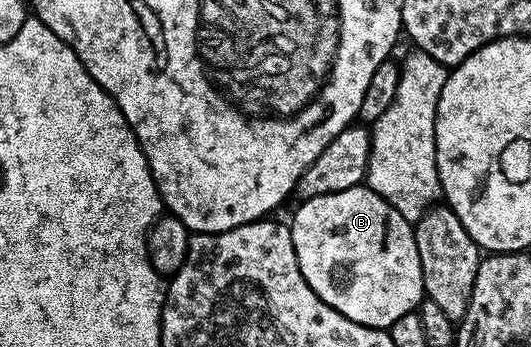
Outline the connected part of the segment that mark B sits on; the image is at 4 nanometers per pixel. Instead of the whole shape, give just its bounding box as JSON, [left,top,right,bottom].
[289,185,425,329]

